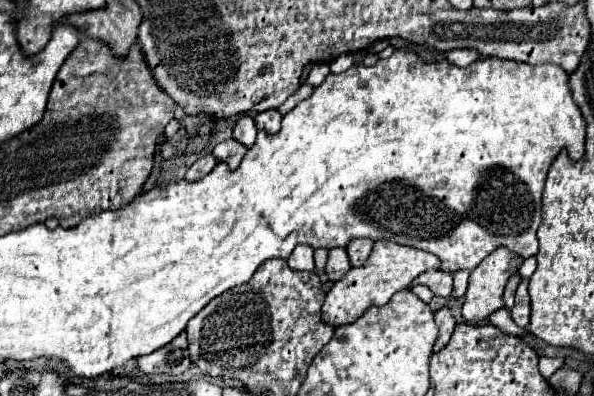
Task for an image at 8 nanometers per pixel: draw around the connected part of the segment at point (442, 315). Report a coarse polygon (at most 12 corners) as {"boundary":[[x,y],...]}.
{"boundary":[[450,307],[436,311],[438,339],[434,351],[440,351],[452,337],[456,319]]}

